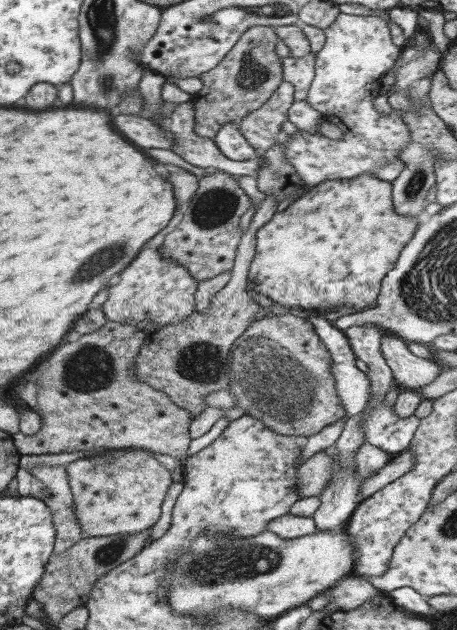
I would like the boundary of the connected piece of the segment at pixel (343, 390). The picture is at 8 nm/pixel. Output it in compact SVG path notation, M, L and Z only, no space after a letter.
M322 314L310 316L310 323L313 325L314 332L318 334L320 342L330 354L330 370L334 376L334 386L336 386L336 396L340 400L340 405L346 412L348 419L351 416L356 416L364 411L369 406L370 400L370 385L368 385L368 377L364 371L356 368L355 356L352 354L348 340L340 329L334 328L331 322L325 319Z

